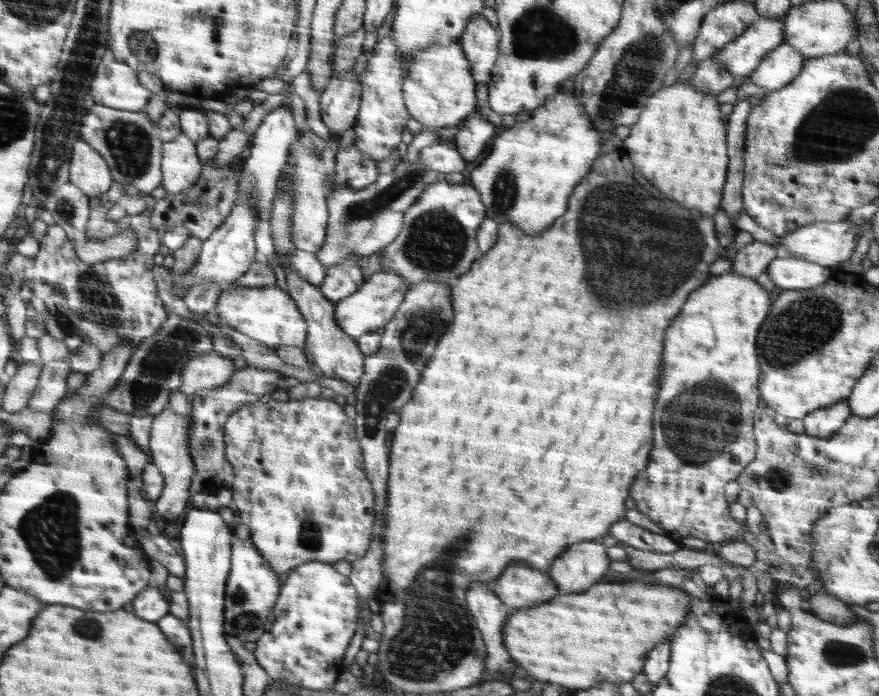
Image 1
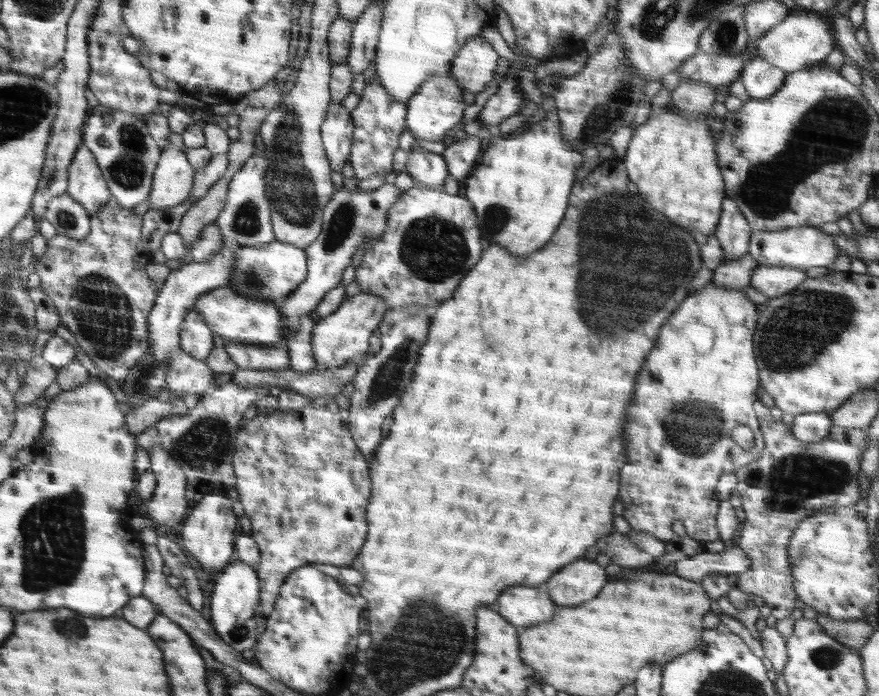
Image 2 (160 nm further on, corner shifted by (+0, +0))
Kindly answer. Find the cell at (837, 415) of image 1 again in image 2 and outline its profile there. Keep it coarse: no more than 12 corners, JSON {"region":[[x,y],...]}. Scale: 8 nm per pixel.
{"region":[[828,413],[794,417],[791,433],[802,442],[830,436]]}

